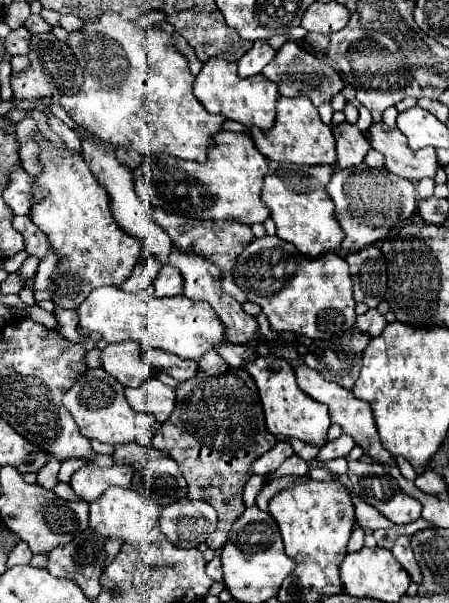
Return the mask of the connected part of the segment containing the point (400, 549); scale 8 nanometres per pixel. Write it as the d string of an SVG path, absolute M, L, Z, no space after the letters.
M399 536L397 542L395 542L395 546L391 548L391 552L401 562L401 566L405 566L405 570L409 572L409 578L415 584L419 584L421 582L421 570L419 570L415 558L413 558L413 550L409 546L409 538L407 536Z

